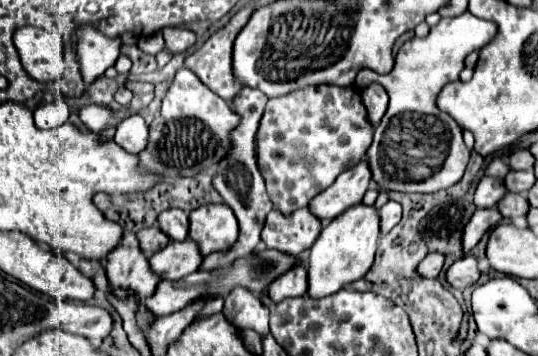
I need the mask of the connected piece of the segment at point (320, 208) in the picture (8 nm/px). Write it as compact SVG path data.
M363 160L355 168L349 168L347 172L339 174L339 178L323 194L311 200L309 208L323 222L331 222L335 216L363 200L369 182L371 170L367 168L367 160Z

